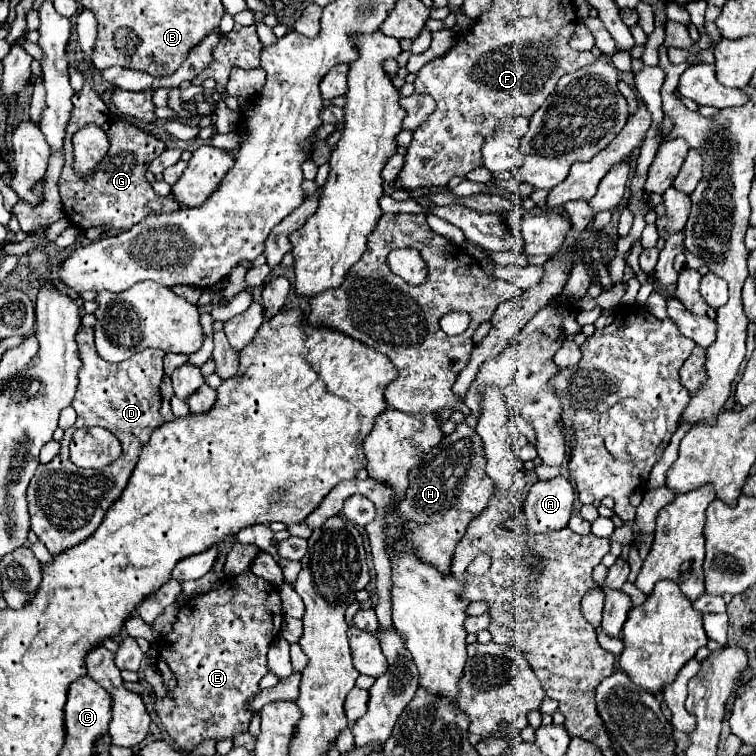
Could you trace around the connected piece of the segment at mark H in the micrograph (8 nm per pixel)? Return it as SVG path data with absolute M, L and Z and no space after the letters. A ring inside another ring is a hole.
M459 423L451 435L445 435L431 453L409 473L409 487L403 499L397 503L397 515L407 523L407 535L399 541L403 553L409 551L409 543L415 547L415 555L433 565L439 573L451 575L451 557L455 545L461 541L471 519L481 515L489 507L489 499L497 493L495 481L485 473L485 453L481 437L469 435L469 425Z

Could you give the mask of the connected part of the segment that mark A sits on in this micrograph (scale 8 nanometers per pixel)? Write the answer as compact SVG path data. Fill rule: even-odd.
M555 477L551 481L537 481L525 501L525 529L531 533L549 533L567 527L573 501L575 487L569 479Z

